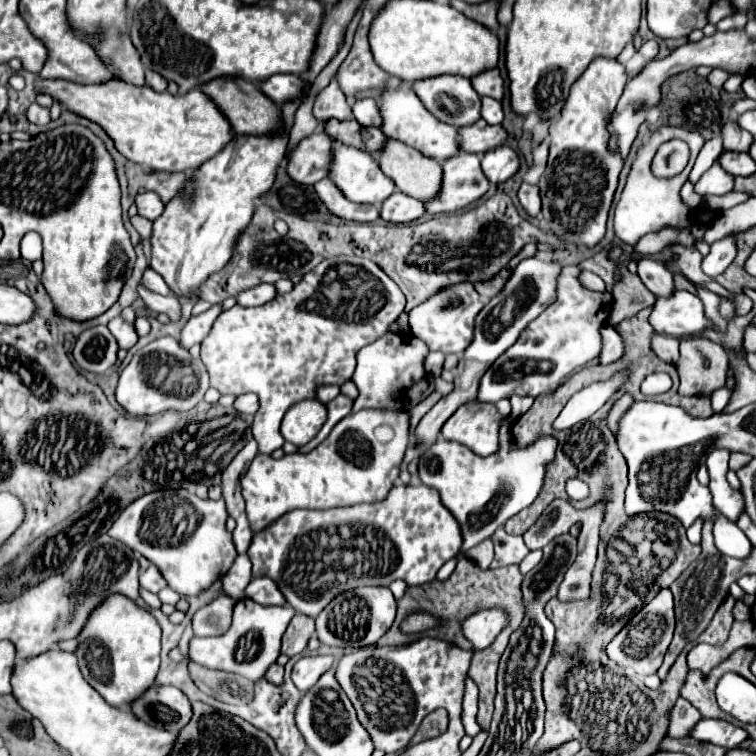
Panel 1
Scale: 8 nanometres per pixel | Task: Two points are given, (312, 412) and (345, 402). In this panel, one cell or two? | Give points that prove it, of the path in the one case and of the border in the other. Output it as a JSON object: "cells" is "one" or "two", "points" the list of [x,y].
{"cells":"two","points":[[299,448],[309,443],[319,433],[323,425],[325,424],[327,420],[326,406]]}

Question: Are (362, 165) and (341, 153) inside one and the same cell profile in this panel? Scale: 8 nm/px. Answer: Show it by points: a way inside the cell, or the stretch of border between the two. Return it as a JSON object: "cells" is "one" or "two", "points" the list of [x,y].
{"cells":"one","points":[[352,159]]}

